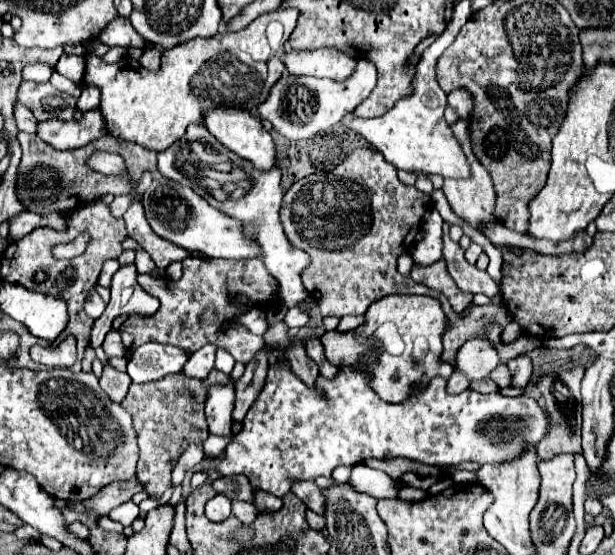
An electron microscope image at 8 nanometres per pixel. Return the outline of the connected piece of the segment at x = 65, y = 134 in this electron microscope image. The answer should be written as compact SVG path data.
M91 109L81 119L41 121L37 135L53 149L77 149L107 135L107 121L99 109Z

